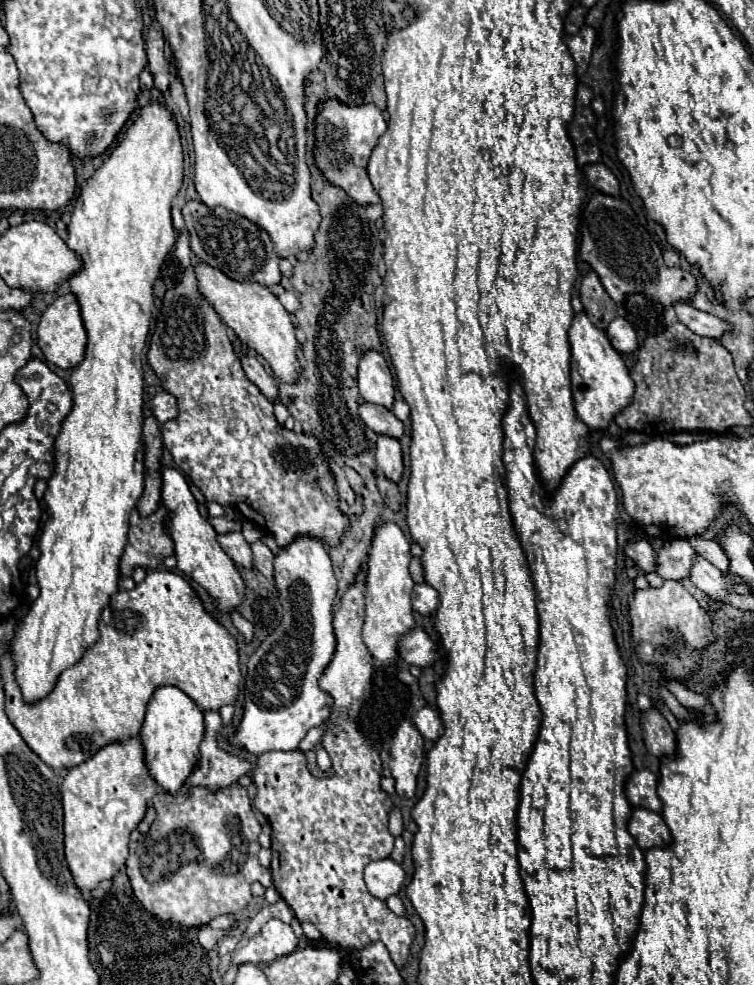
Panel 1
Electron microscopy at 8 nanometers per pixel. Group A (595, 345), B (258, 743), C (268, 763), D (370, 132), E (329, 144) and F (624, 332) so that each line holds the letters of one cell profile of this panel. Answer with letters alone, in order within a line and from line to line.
A
B
C
D E
F

